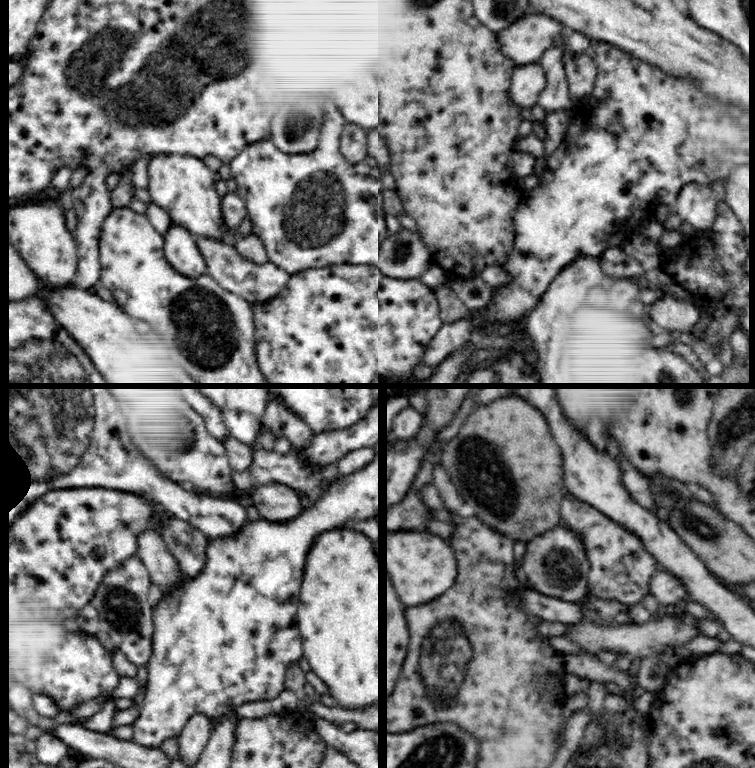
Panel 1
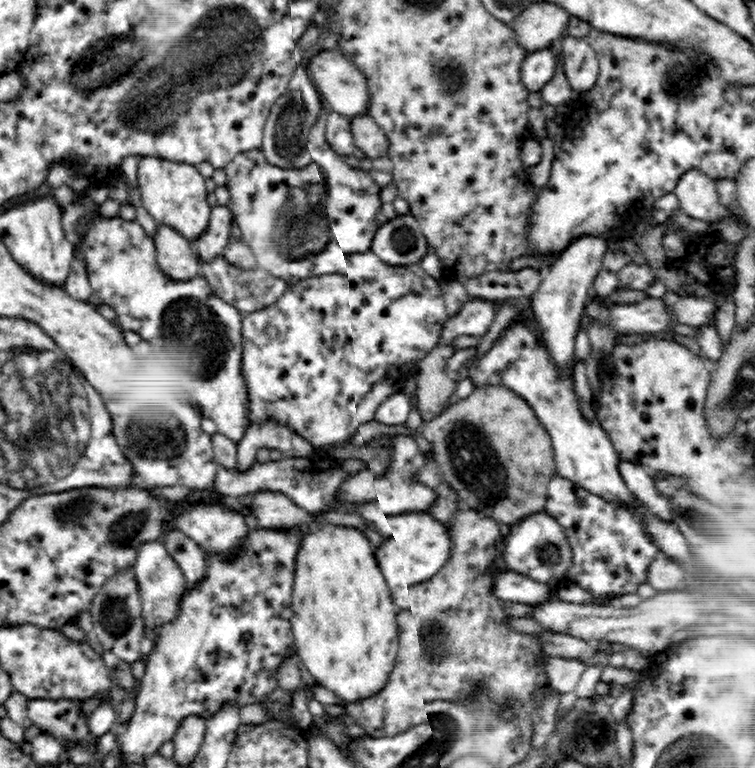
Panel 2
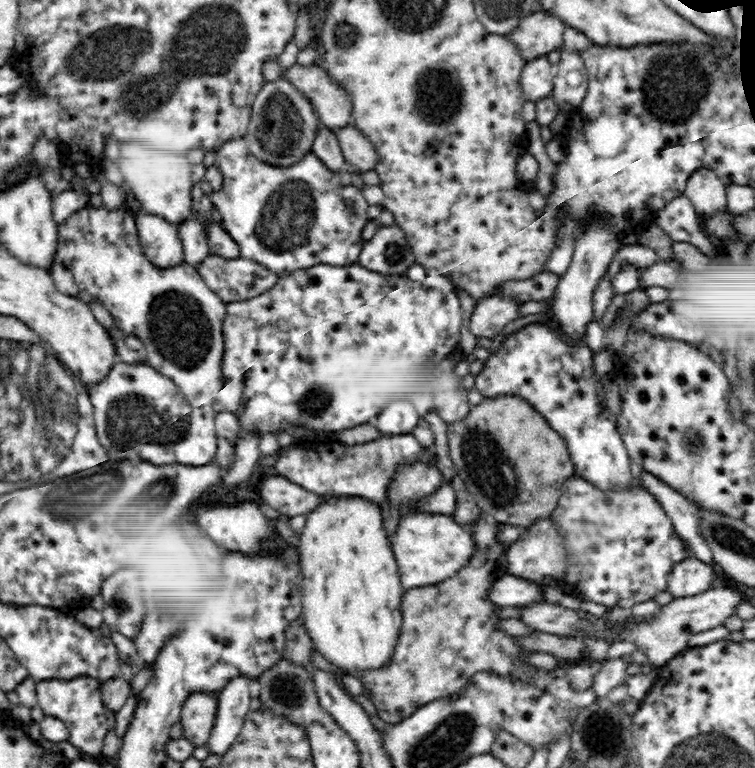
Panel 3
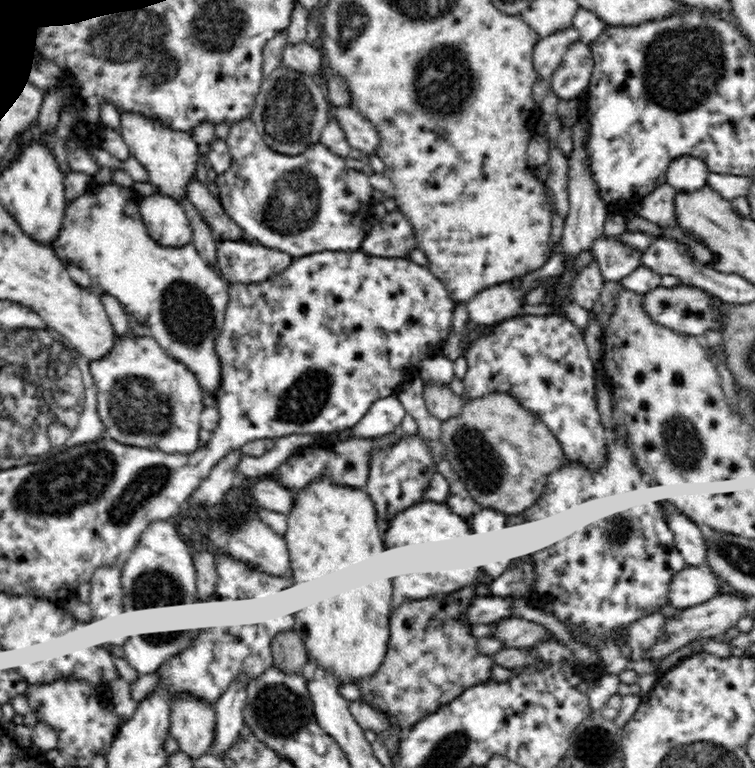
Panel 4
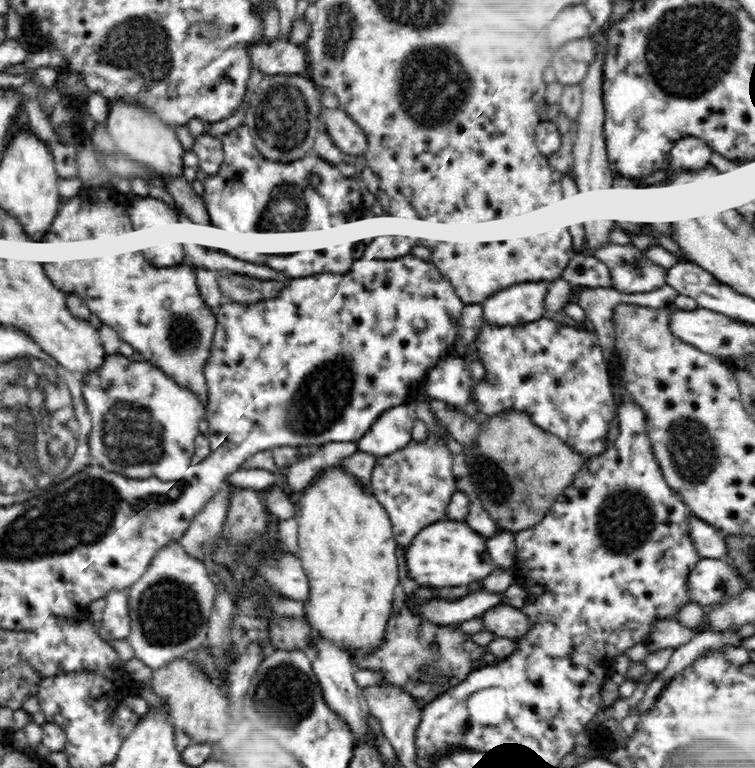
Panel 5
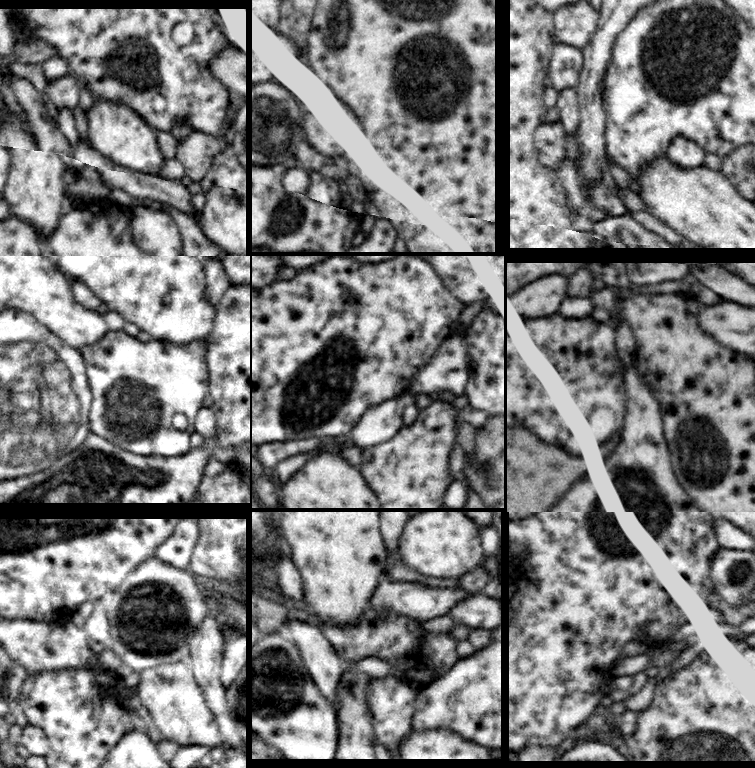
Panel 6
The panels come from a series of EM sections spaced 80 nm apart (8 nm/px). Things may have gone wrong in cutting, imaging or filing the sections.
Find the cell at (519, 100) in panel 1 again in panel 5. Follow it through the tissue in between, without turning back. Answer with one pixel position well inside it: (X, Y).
(575, 22)

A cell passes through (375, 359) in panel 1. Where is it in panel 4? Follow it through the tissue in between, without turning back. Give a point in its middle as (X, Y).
(312, 352)

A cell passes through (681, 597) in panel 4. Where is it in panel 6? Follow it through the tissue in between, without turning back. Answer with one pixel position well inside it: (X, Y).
(734, 573)

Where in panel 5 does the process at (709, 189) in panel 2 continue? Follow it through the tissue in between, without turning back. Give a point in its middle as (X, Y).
(690, 154)

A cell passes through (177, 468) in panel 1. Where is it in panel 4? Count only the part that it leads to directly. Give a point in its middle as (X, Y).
(148, 400)

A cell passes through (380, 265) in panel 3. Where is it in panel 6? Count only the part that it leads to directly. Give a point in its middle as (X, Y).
(380, 243)

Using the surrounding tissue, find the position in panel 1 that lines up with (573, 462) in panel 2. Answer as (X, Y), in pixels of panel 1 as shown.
(584, 478)

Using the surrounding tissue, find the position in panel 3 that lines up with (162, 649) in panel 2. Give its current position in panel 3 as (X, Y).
(170, 633)

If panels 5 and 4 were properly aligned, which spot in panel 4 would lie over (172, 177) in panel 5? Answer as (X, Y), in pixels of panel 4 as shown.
(179, 169)

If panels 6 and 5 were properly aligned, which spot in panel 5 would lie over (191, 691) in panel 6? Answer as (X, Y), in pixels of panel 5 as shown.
(207, 683)

